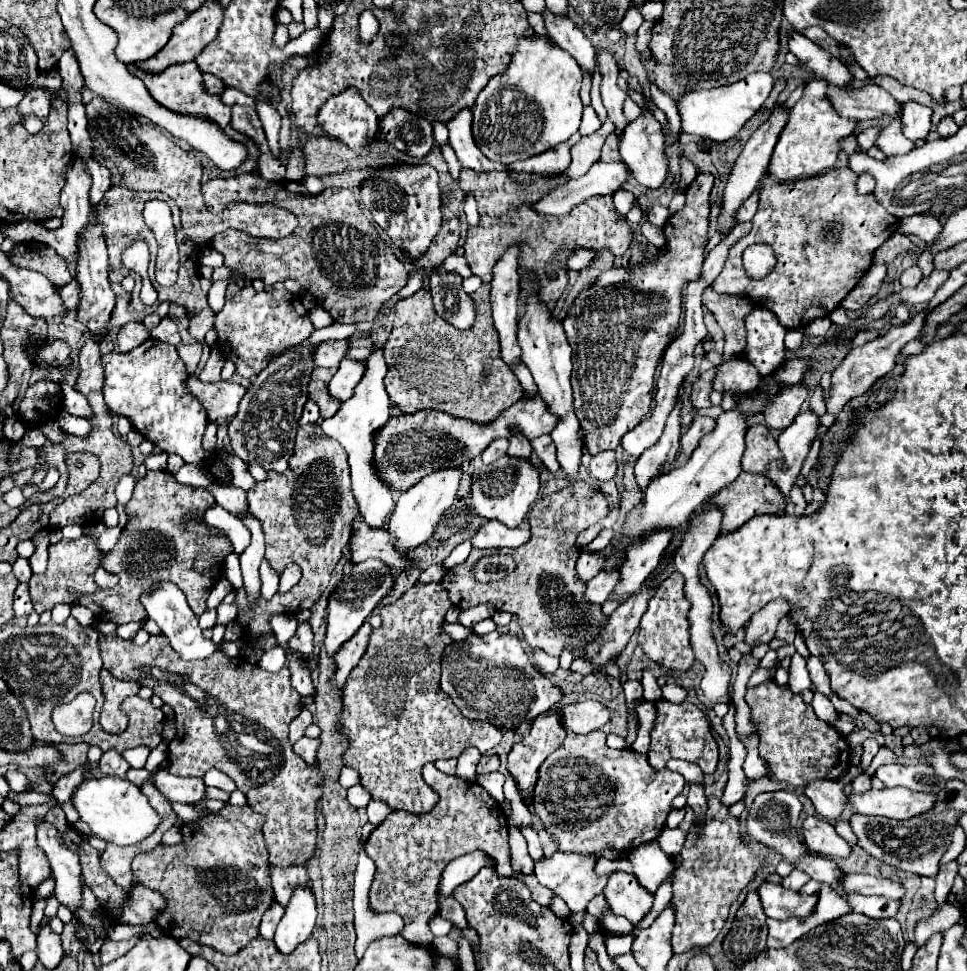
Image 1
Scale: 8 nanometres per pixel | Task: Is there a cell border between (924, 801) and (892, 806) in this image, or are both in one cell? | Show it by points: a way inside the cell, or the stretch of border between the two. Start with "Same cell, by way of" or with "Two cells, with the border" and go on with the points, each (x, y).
Same cell, by way of (906, 799)

